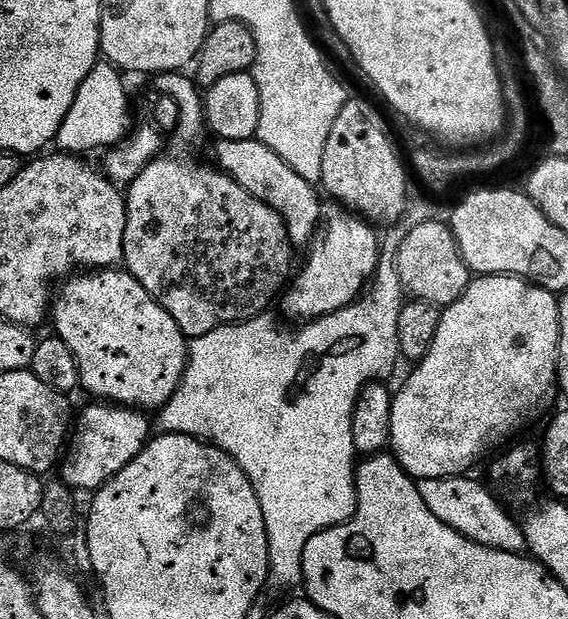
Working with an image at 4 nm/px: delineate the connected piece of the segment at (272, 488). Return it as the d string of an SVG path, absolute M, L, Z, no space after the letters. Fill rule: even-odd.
M392 265L380 267L376 275L377 287L366 293L360 300L354 301L347 308L339 312L326 312L322 318L306 321L297 331L284 330L275 319L270 316L253 318L250 322L238 322L236 326L220 326L215 332L207 332L207 336L194 338L189 342L189 359L185 365L185 375L181 377L179 388L175 396L166 406L161 407L155 418L155 426L161 434L182 434L192 438L200 438L227 452L243 468L247 480L251 480L251 488L255 488L255 496L259 496L259 508L263 508L263 524L267 528L269 541L269 580L268 585L278 586L285 590L288 586L302 585L303 579L303 548L307 548L307 540L332 526L342 526L352 518L357 511L357 476L355 467L359 462L359 455L355 448L353 435L353 413L355 404L359 400L359 392L368 382L388 383L393 369L399 363L401 349L397 343L397 329L399 328L399 312L407 301L407 295L397 280L397 269Z

